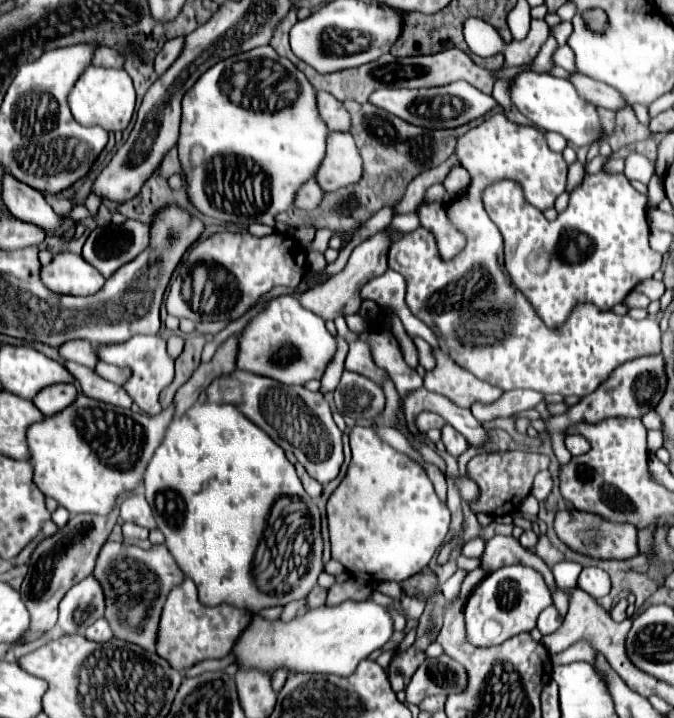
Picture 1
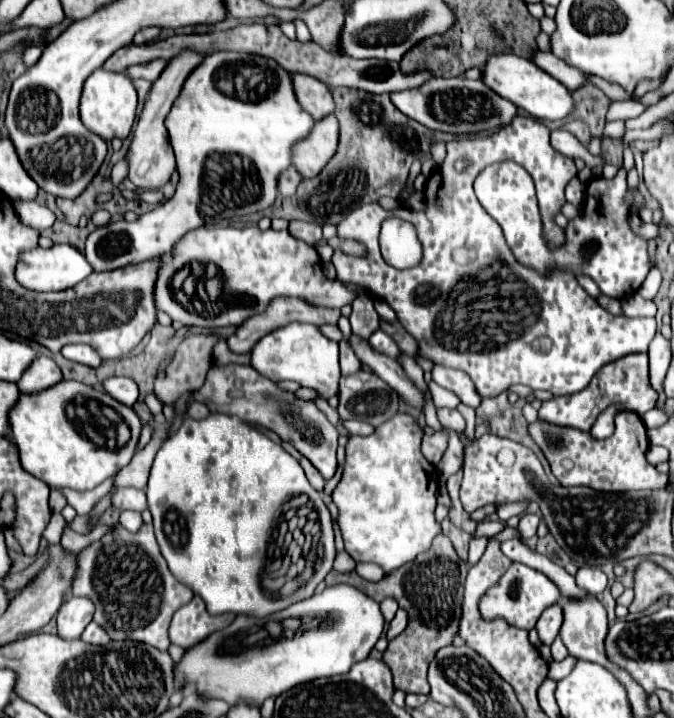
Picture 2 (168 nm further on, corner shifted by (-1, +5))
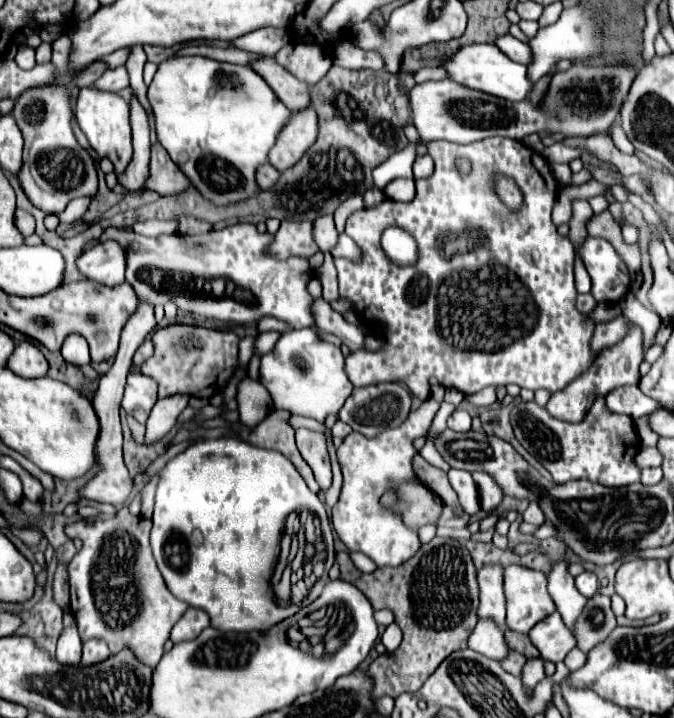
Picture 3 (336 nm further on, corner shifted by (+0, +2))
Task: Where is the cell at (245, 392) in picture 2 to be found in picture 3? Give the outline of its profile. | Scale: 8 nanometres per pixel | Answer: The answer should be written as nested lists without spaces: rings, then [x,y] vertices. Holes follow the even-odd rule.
[[[299,428],[295,430],[295,440],[297,440],[297,448],[301,456],[311,466],[317,484],[323,490],[327,490],[331,486],[331,460],[329,460],[325,434],[319,434],[307,428]]]

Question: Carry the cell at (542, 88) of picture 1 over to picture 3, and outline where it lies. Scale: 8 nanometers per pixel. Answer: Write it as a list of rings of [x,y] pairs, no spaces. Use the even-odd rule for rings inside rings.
[[[471,44],[467,48],[461,48],[449,62],[443,64],[443,68],[449,72],[451,80],[457,80],[459,84],[465,84],[469,88],[475,88],[511,102],[527,100],[535,86],[527,76],[527,66],[513,62],[495,44]]]

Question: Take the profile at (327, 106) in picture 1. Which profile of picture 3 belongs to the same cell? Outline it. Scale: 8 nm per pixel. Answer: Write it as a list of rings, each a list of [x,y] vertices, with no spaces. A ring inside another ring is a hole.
[[[265,56],[251,64],[255,72],[259,72],[267,84],[273,88],[273,92],[281,98],[281,102],[291,108],[293,112],[299,112],[303,108],[311,106],[311,86],[307,82],[297,80],[287,68],[275,62],[275,58]]]

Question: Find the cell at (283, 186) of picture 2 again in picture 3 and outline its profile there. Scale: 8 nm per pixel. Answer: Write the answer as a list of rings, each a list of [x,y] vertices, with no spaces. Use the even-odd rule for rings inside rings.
[[[263,164],[257,170],[257,184],[261,186],[261,190],[269,190],[273,188],[273,184],[279,180],[279,170],[273,168],[271,164]]]

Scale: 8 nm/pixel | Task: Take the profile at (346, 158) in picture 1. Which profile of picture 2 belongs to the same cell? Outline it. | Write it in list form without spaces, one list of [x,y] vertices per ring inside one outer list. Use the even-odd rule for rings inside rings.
[[[326,115],[316,121],[312,131],[294,143],[292,147],[292,167],[302,173],[302,177],[314,177],[322,171],[322,165],[330,161],[334,149],[338,147],[338,121],[334,115]]]

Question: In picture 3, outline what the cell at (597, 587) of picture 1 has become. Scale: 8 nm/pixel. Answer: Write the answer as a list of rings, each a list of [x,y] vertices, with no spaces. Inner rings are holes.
[[[587,570],[581,572],[581,574],[575,578],[575,584],[577,584],[579,592],[581,592],[583,596],[587,596],[587,598],[595,596],[595,594],[597,594],[597,588],[599,588],[597,576],[595,576],[593,572],[587,572]]]

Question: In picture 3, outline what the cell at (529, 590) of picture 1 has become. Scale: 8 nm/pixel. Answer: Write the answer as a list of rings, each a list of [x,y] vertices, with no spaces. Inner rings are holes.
[[[507,566],[505,568],[505,596],[507,596],[507,626],[515,632],[527,634],[539,620],[555,612],[553,598],[547,592],[545,572],[527,568],[527,566]]]

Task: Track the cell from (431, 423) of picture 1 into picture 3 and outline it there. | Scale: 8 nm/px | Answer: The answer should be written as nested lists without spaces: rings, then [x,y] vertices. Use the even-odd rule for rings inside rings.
[[[457,408],[457,410],[449,416],[447,426],[449,426],[451,430],[457,430],[457,432],[467,432],[467,430],[471,430],[471,416],[469,416],[469,412]]]

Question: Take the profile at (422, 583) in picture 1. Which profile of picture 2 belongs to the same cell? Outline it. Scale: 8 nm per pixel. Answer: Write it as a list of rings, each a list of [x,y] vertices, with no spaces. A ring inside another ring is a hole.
[[[438,533],[432,541],[432,547],[420,553],[414,561],[394,569],[394,573],[384,575],[378,583],[370,583],[362,579],[356,571],[340,573],[330,571],[326,575],[326,585],[334,583],[350,583],[374,601],[384,601],[392,597],[398,601],[402,609],[408,613],[408,627],[388,643],[388,649],[382,655],[382,661],[390,667],[394,677],[394,687],[404,693],[428,693],[430,685],[426,679],[426,671],[436,651],[452,645],[452,639],[458,633],[460,617],[462,617],[462,593],[464,581],[468,575],[468,563],[462,561],[444,533]]]

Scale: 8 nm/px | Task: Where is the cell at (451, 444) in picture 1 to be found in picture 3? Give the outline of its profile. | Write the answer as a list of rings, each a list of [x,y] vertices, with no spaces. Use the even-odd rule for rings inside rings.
[[[451,468],[451,470],[447,472],[447,478],[449,478],[453,490],[457,492],[457,498],[459,498],[459,502],[461,502],[463,510],[465,510],[467,514],[471,514],[471,516],[473,516],[475,512],[479,512],[479,510],[481,510],[481,506],[479,506],[479,490],[477,490],[471,474],[465,472],[465,470],[455,470],[455,468]]]

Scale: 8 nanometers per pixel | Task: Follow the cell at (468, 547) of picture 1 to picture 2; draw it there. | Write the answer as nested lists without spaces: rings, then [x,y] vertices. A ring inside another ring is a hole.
[[[488,521],[488,523],[478,523],[478,531],[474,533],[474,537],[480,537],[480,535],[488,535],[488,537],[494,537],[498,533],[504,531],[504,525],[500,521]]]

